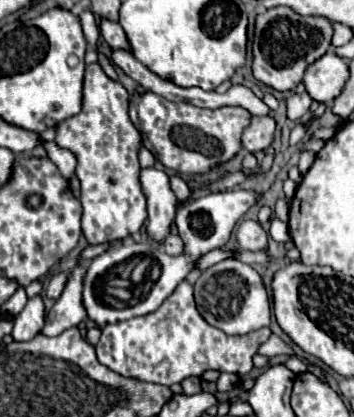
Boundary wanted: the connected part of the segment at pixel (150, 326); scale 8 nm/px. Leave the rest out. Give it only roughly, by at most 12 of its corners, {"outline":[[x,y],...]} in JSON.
{"outline":[[182,281],[156,311],[108,323],[100,363],[178,385],[250,373],[264,327],[230,337]]}

